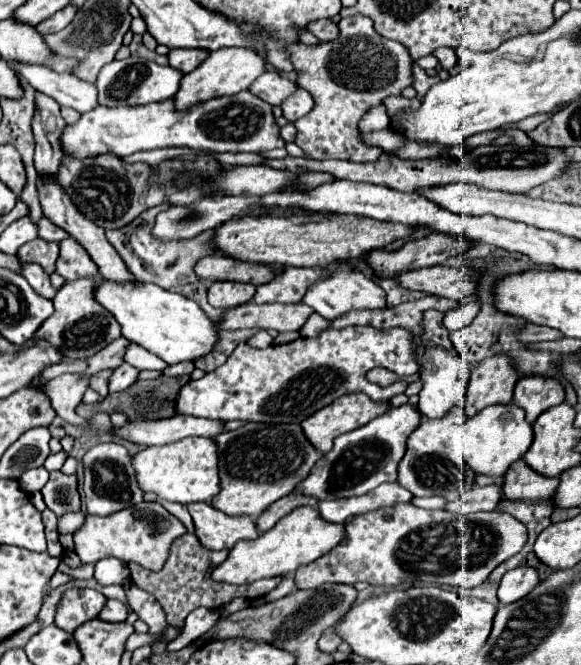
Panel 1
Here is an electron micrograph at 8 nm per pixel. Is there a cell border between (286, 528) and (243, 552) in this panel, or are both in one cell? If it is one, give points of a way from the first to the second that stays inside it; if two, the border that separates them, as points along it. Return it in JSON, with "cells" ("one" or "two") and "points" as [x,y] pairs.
{"cells":"one","points":[[264,544]]}

